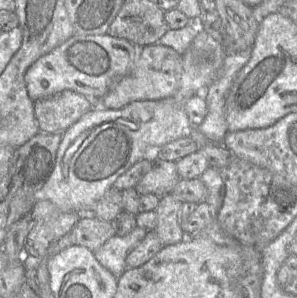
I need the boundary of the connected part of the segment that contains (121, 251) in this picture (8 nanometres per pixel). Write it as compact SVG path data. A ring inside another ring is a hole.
M136 226L125 236L114 235L93 252L97 261L119 278L127 269L126 257L143 239L148 230Z

